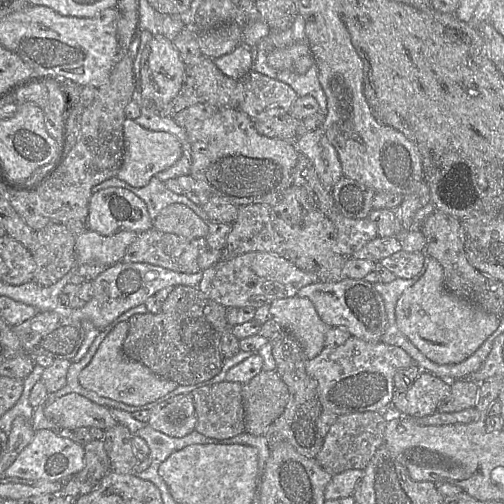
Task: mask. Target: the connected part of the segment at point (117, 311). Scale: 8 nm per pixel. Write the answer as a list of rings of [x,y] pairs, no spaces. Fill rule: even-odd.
[[[120,261],[107,268],[99,264],[78,266],[77,275],[83,279],[82,283],[91,282],[93,287],[93,296],[84,305],[86,314],[89,322],[100,331],[129,309],[144,304],[159,290],[175,286],[197,287],[202,278],[201,271],[193,274],[179,273],[146,263]]]

